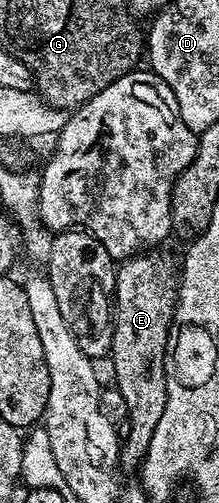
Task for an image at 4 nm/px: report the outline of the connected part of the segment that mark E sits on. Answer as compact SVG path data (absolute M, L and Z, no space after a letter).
M138 255L131 257L128 260L122 262L117 268L116 277L116 291L113 295L114 311L113 311L113 347L111 350L111 358L113 357L113 377L115 380L115 388L122 393L123 397L127 401L127 411L129 417L127 420L129 429L129 449L127 445L127 453L134 457L134 459L140 459L145 456L147 447L149 446L149 440L151 435L155 435L155 423L159 423L159 418L163 415L163 407L167 403L167 379L165 378L165 358L167 356L167 350L171 344L171 326L173 324L173 310L175 308L175 297L171 292L167 293L166 287L163 285L163 279L159 271L159 267L155 260L149 258L149 255Z

